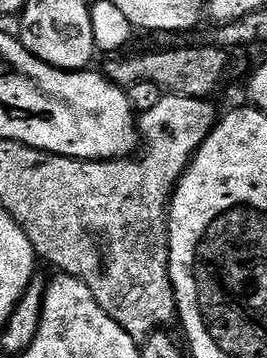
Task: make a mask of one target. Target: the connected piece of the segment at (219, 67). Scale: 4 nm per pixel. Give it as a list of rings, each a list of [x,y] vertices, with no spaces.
[[[212,44],[189,45],[186,49],[161,49],[158,53],[137,53],[134,57],[113,55],[103,66],[106,77],[115,85],[128,91],[135,83],[155,83],[166,94],[178,93],[184,97],[212,98],[213,92],[221,85],[221,76],[225,73],[226,50]]]

